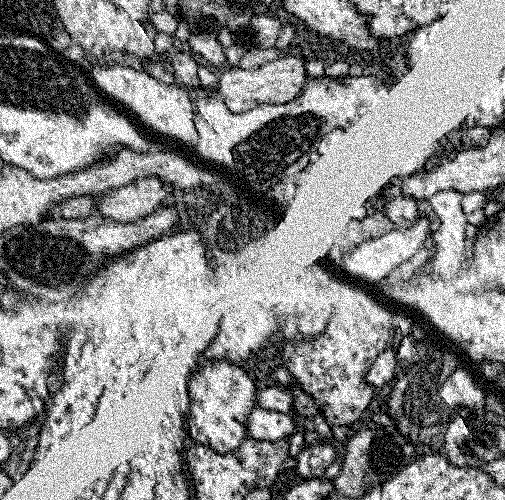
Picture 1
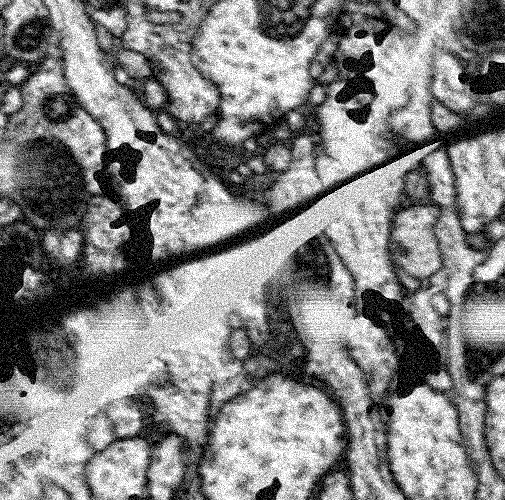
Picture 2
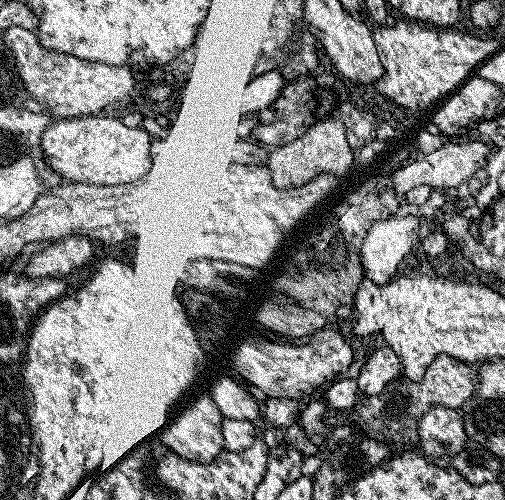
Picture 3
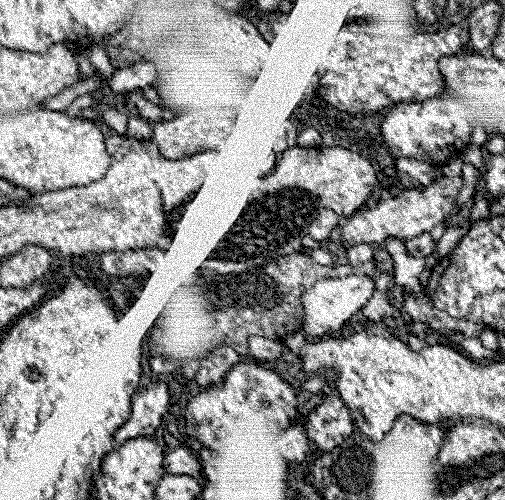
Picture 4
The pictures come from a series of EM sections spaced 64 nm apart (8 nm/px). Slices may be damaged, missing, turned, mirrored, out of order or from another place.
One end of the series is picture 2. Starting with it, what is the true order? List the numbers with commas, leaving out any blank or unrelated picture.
2, 3, 4, 1

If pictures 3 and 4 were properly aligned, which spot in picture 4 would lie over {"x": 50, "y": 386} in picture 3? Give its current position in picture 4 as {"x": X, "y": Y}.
{"x": 2, "y": 390}

